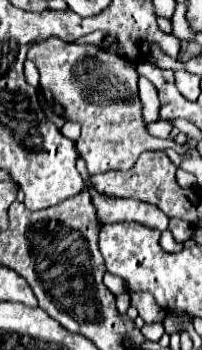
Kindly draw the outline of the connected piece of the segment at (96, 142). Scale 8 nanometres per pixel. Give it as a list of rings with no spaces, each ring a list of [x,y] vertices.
[[[50,37],[38,45],[34,45],[28,51],[28,59],[32,59],[38,67],[40,73],[40,89],[46,99],[52,101],[52,109],[62,115],[64,119],[72,119],[82,125],[82,135],[76,141],[76,147],[86,161],[86,169],[96,175],[96,173],[106,173],[112,169],[130,169],[138,155],[148,149],[166,149],[172,147],[182,155],[182,147],[176,141],[162,141],[146,131],[146,123],[142,121],[142,105],[138,99],[138,73],[134,63],[128,63],[114,53],[102,51],[96,45],[74,45],[66,43],[58,37]]]

